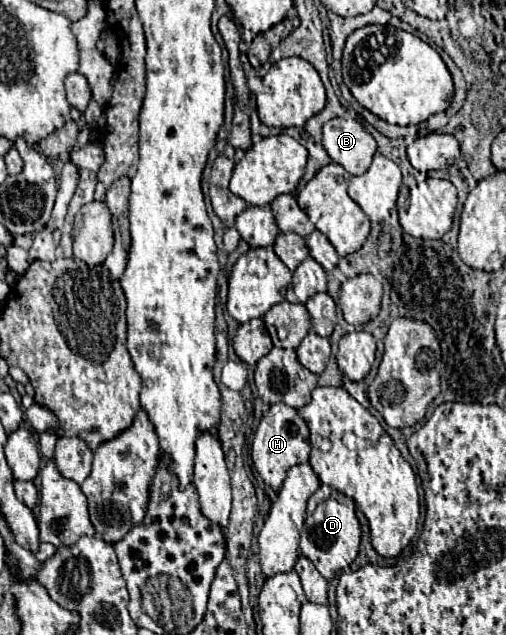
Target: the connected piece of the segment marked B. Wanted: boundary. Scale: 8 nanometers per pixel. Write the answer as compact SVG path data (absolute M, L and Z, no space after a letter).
M330 119L324 123L322 145L330 159L350 175L362 175L376 153L374 137L356 119Z

